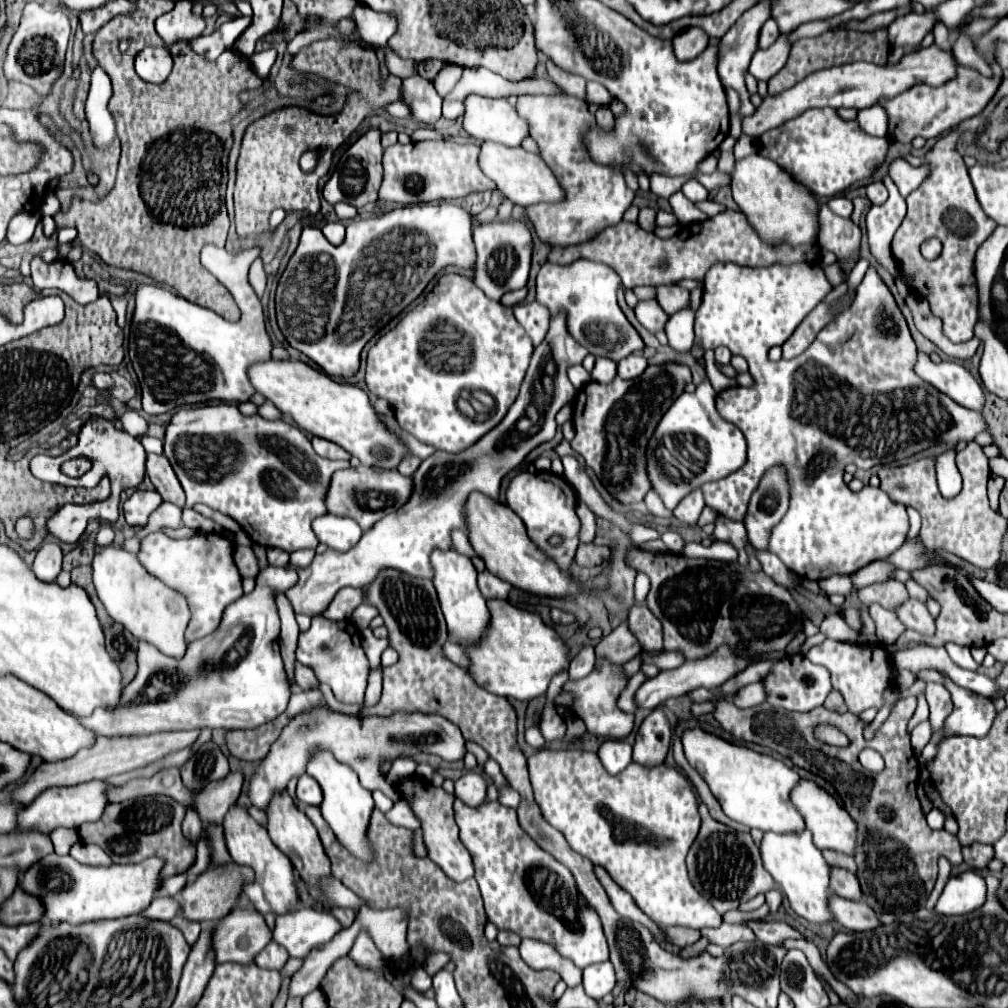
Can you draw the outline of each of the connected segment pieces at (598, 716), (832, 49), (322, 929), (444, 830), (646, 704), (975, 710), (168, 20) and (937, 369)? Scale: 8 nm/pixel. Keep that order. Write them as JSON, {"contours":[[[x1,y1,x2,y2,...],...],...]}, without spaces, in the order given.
{"contours":[[[604,661,600,665,600,669,592,671,588,677,584,677,580,681,568,681,564,685,564,691,570,691,570,693,576,695,576,703,574,703,572,711,586,723,586,729,592,735,608,735,608,737,614,737,614,739,624,739,632,731,632,721,634,721,632,713,622,713,616,707,618,693,622,691,624,685,626,685,626,679,622,677,620,667]],[[880,29,874,33,856,33,856,31,828,33,826,31,826,33,812,37,812,39,798,39,790,49,790,55,788,55,784,69,780,69,780,73,776,73,768,81,768,95,778,95,778,93,790,89,792,85,796,85,798,81,802,81,806,75,820,71,820,69,826,69,826,67,844,65,844,63,852,63,852,61,868,61,874,65,886,65,888,53,890,53,890,45,888,45,886,29]],[[310,901,308,907,302,907,296,913,276,917,272,939,286,947,290,957,304,959,314,947,326,945,342,929,344,925,332,913,316,911]],[[416,775,400,781,398,791,410,801,414,813,422,821,422,831,424,831,424,841,426,841,426,847,428,847,428,857,456,883,474,877,472,857,470,857,468,849,462,845,462,841,458,837,458,825,454,821,454,811,452,811,454,795,448,795,444,789,434,789,428,781,424,781]],[[722,647,718,649,712,657,706,657,706,659,700,659,700,661,686,661,682,667,678,669,670,669,670,671,660,671,654,679,646,679,640,689,636,691,634,695,634,701,636,701,636,707,644,707,644,709,656,709,658,705,662,705,666,699,670,697,680,697,680,695,686,695,698,687,706,687,710,691,714,691,718,685,726,683,734,673,740,673,744,671,746,665,744,665,744,659,736,657,728,647]],[[946,679,946,689,952,695,954,711,948,717,948,725,944,729,944,735,970,735,970,737,984,737,988,735,992,721,996,719,994,703,978,693,972,693,970,689,962,689,954,685,950,679]],[[176,1,176,7,170,13,164,13,156,19,156,33,164,42,164,48,178,41,192,41,200,37,206,29,206,19,194,15,192,1]],[[918,353,916,373,926,383,930,383,938,391,946,393,958,405,972,409,972,411,978,411,978,413,984,409,984,403,986,403,984,389,960,363,948,361,948,363,936,365,928,359,928,355]]]}

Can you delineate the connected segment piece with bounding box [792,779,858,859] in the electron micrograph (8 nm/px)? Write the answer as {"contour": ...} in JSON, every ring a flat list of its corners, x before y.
{"contour":[[800,781,800,785,792,791,792,803,796,805,796,809,802,813,808,831,812,831,814,837,814,845,824,851,824,849,832,849,832,851,840,851,848,857,856,857,856,837,858,837,858,825,852,821,852,817,836,803,836,799,832,795,828,795,828,791,824,791,822,787,818,787,812,781]]}

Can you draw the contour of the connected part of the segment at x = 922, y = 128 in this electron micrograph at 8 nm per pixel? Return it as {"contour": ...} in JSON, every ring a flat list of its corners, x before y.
{"contour":[[956,61,958,77,940,85,940,87,930,87,930,85,914,85,912,89,892,97,892,99,880,99,880,107,886,109,888,113,888,134,903,144,910,143,915,137,940,137,948,129,954,129,960,121,970,119,978,115,988,101,994,97,1000,77,988,79,980,77,978,71,966,69]]}

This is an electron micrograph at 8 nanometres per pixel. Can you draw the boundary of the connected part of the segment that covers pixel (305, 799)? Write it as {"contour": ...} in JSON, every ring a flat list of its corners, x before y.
{"contour":[[302,775,298,779,296,795,306,805,320,805,322,803,322,789,320,789,320,785,310,775]]}

